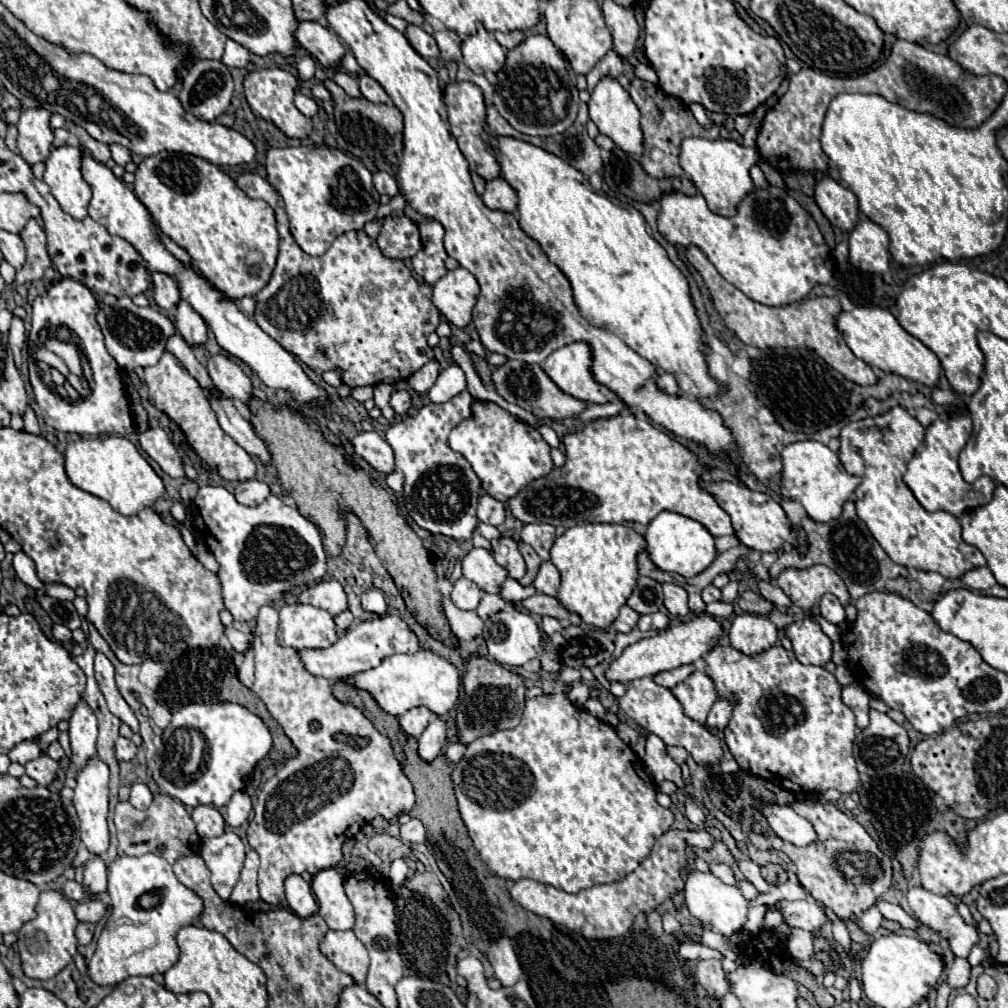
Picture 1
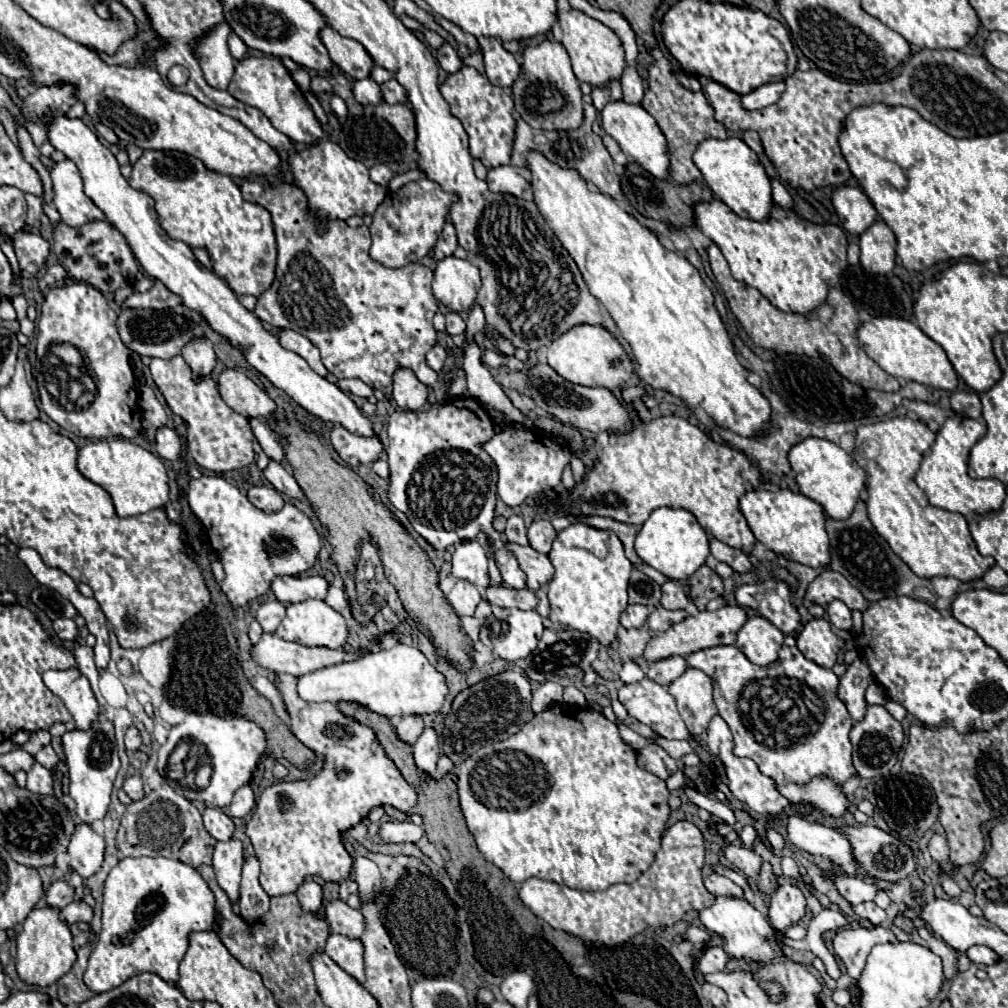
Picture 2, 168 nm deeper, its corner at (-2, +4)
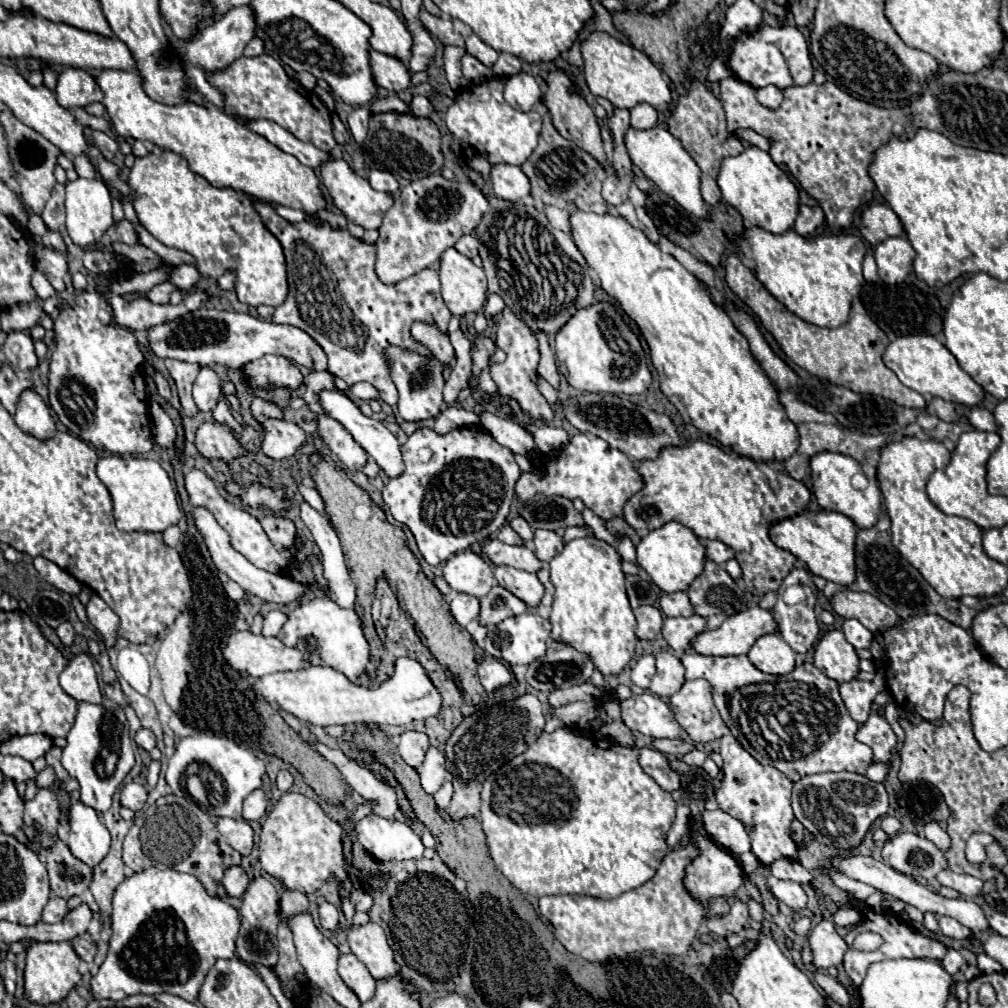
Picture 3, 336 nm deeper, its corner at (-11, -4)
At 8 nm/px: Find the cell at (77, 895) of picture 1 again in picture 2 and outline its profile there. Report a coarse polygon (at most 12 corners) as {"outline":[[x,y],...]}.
{"outline":[[55,880],[45,894],[53,908],[73,902],[75,890],[69,882]]}

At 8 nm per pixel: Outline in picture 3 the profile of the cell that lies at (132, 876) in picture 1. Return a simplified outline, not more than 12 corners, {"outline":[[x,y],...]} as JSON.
{"outline":[[152,866],[112,900],[96,1000],[198,1000],[238,910]]}

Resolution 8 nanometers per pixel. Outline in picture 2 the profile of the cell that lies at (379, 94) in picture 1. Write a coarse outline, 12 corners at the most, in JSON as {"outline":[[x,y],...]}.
{"outline":[[395,78],[381,84],[387,104],[407,102],[407,92]]}

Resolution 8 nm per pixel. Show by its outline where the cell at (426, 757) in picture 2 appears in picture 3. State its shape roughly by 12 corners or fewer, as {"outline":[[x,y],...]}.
{"outline":[[434,746],[420,766],[422,788],[428,794],[444,784],[446,760]]}

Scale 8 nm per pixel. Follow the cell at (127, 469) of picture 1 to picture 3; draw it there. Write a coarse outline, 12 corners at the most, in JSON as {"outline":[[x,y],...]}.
{"outline":[[134,456],[98,460],[116,526],[164,532],[182,510],[166,470]]}

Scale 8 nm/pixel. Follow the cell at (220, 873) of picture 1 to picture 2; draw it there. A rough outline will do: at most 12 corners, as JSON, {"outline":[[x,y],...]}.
{"outline":[[217,842],[213,870],[217,884],[235,902],[239,896],[243,844]]}

